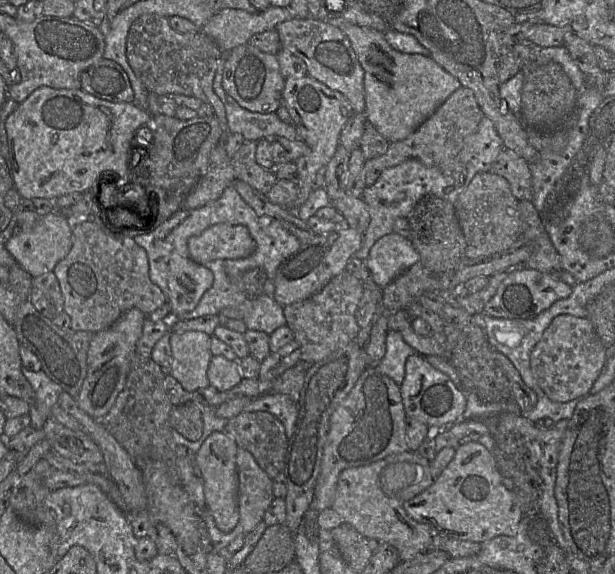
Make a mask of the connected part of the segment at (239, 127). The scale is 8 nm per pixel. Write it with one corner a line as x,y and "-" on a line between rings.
222,52
213,81
213,89
224,104
229,133
240,133
246,141
275,137
284,137
291,141
298,139
296,127
283,122
275,112
268,114
251,112
241,107
225,92
222,87
222,78
228,53

